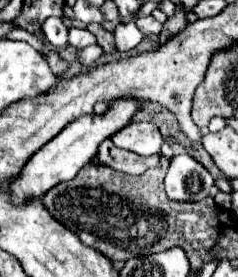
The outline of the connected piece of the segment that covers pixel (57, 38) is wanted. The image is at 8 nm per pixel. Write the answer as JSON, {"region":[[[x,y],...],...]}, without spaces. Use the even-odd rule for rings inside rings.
{"region":[[[49,18],[45,24],[43,24],[43,32],[45,32],[45,38],[53,44],[53,46],[59,46],[59,48],[65,48],[67,46],[67,26],[61,18]]]}

